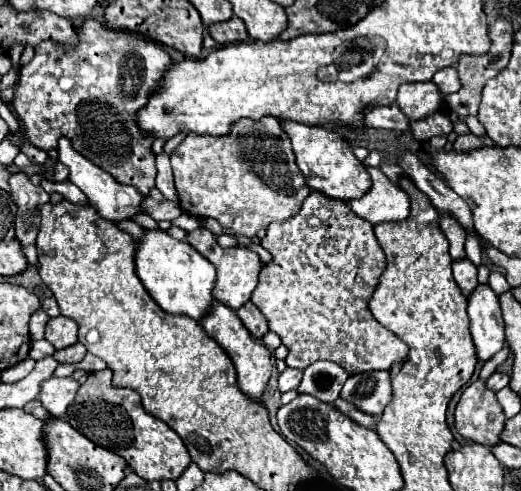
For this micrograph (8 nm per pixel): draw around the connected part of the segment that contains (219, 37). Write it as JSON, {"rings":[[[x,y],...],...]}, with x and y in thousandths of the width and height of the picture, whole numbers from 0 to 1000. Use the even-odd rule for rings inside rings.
{"rings":[[[455,33],[428,41],[424,49],[409,49],[409,57],[397,57],[405,77],[417,90],[443,90],[443,86],[470,86],[478,77],[466,41],[459,41]]]}

